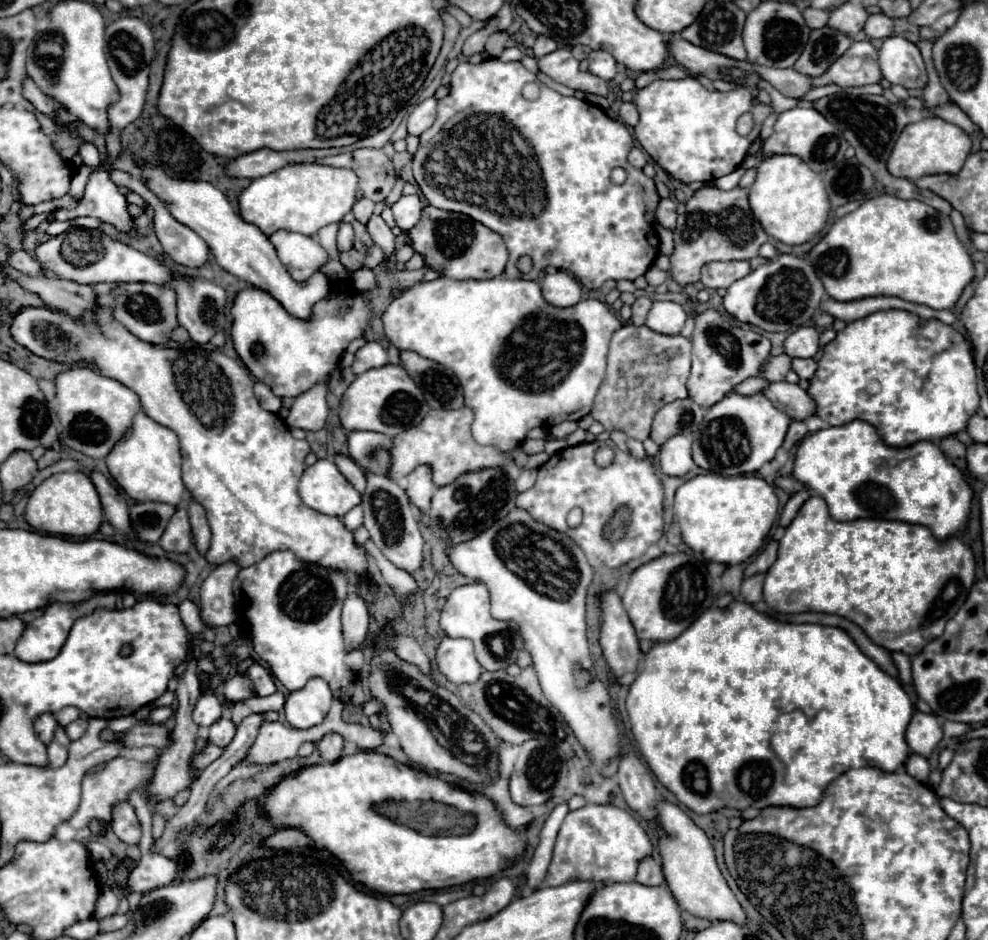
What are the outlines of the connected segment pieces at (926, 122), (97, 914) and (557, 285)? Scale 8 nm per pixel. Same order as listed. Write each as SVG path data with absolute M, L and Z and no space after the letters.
M936 116L924 118L916 124L908 124L902 130L898 144L894 146L894 152L888 160L888 172L908 180L916 180L918 176L926 174L958 174L966 158L970 156L970 150L972 150L972 140L962 128Z
M102 890L98 904L96 904L96 910L94 910L94 918L100 920L104 916L110 916L116 912L116 908L118 908L118 896L112 894L112 890Z
M558 270L554 274L546 274L540 280L540 286L542 286L542 296L548 304L568 308L582 300L580 284L570 274L566 274L562 270Z

